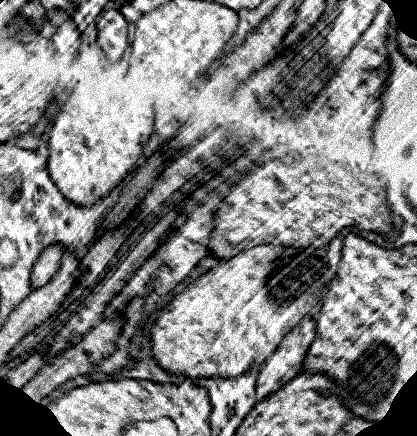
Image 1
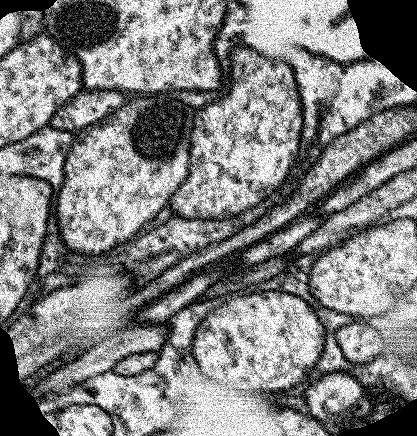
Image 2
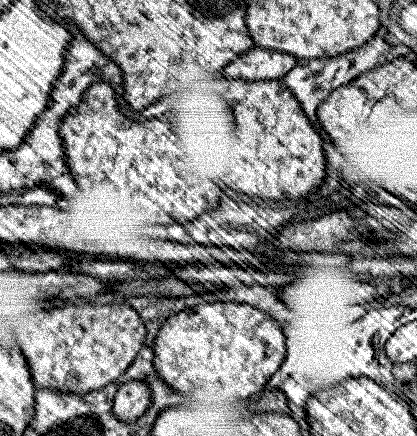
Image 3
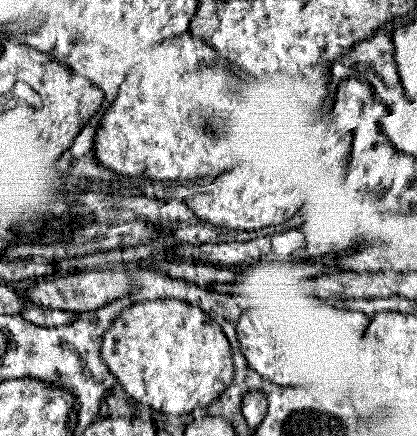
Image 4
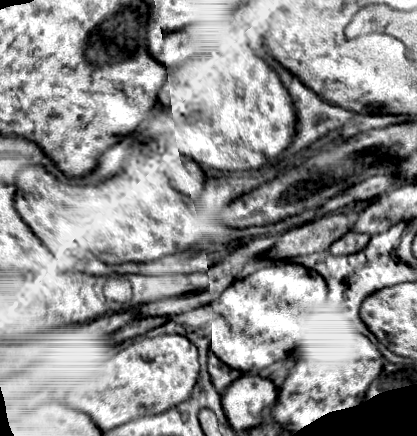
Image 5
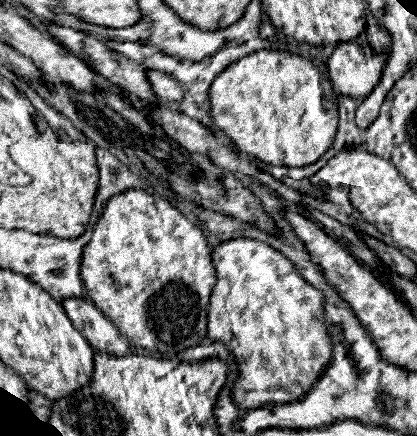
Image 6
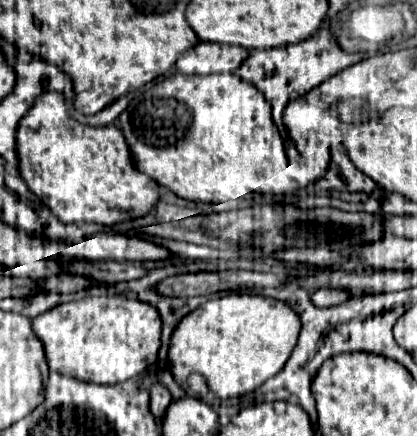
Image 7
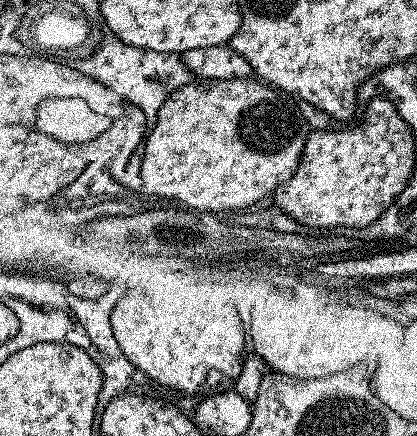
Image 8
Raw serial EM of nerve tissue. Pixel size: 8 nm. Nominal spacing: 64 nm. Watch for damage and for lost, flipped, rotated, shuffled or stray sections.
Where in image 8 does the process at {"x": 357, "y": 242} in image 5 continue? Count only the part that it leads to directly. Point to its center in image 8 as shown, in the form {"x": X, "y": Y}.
{"x": 88, "y": 288}

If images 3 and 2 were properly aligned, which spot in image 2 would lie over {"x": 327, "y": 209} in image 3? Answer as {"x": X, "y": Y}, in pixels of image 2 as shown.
{"x": 95, "y": 269}

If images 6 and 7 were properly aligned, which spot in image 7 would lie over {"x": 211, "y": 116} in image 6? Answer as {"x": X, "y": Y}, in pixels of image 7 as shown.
{"x": 283, "y": 301}

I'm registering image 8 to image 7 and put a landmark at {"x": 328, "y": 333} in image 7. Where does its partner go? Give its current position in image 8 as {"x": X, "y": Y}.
{"x": 81, "y": 327}

